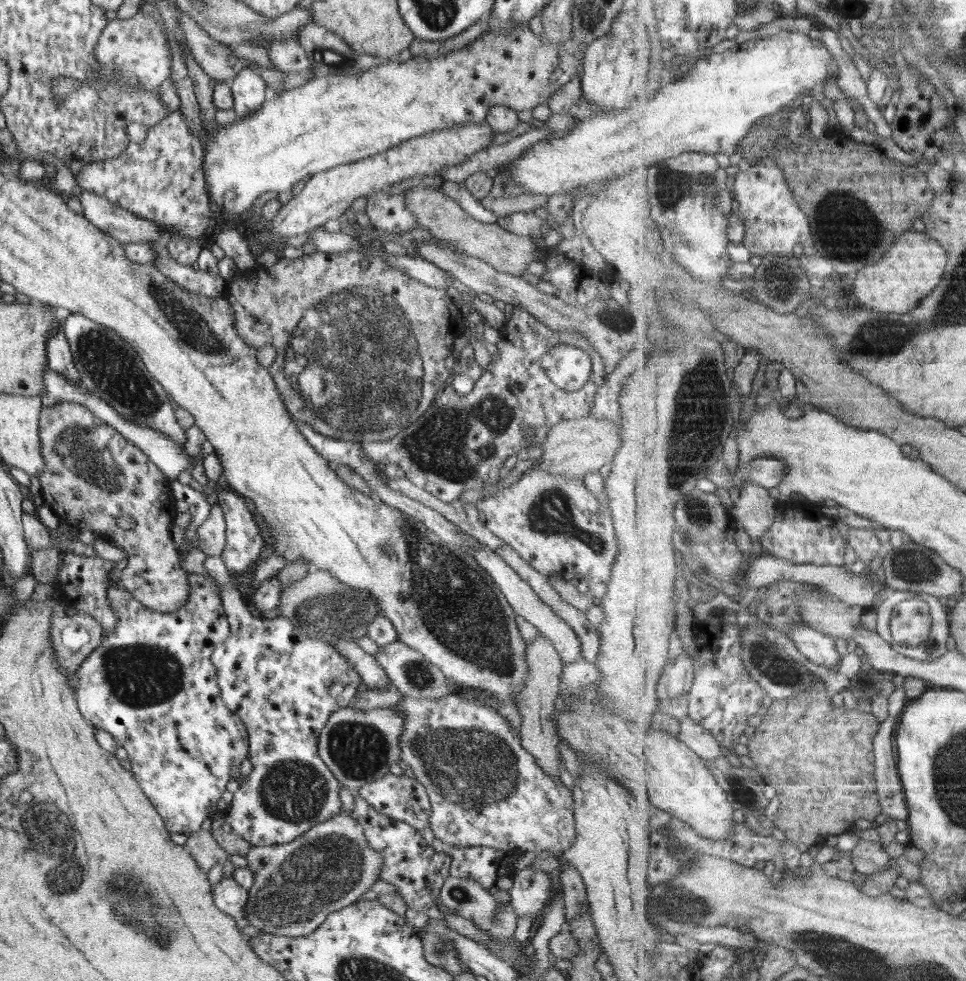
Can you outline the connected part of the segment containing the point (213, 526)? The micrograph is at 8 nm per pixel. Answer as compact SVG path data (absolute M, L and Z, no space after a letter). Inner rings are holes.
M216 502L210 506L209 516L197 527L197 549L207 556L220 556L224 547L224 530L224 516Z

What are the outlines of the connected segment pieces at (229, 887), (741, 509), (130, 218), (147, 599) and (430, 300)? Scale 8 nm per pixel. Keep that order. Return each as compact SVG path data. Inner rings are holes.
M221 877L218 883L211 886L213 904L225 914L228 914L236 922L236 926L239 928L239 923L243 924L245 918L244 906L246 905L246 900L248 897L248 892L241 888L231 877Z
M747 480L743 484L731 513L750 537L761 542L777 520L778 499L773 498L768 488L761 486L759 482Z
M82 190L78 200L83 208L84 218L93 227L120 243L147 243L150 240L163 242L168 239L161 226L157 226L155 222L141 220L102 196Z
M61 401L46 407L41 406L38 414L38 437L40 444L39 452L43 459L43 468L38 472L40 498L43 504L53 511L59 522L66 523L68 526L71 525L77 529L85 528L85 530L100 534L113 545L124 550L128 555L127 565L118 574L117 584L122 585L128 594L135 598L142 606L161 614L169 614L169 612L185 606L187 600L189 600L189 580L187 579L188 574L180 566L180 557L177 549L174 547L171 536L170 528L173 525L173 517L176 513L174 506L175 498L164 474L152 462L149 462L143 451L139 450L130 440L123 438L116 430L113 430L113 427L93 416L84 406L79 404ZM123 518L133 520L133 526L127 528L127 530L121 528L119 520L123 520Z
M360 250L328 254L319 251L302 254L298 258L277 258L269 268L258 265L250 271L238 270L230 279L225 279L224 296L232 310L233 326L236 333L249 346L255 349L267 344L275 349L274 362L268 367L284 409L293 420L307 423L315 432L329 440L385 442L401 428L417 420L429 408L439 390L450 380L450 373L445 368L445 357L453 349L453 340L459 337L464 328L463 318L458 307L451 302L444 289L430 287L403 271L397 269L387 260L370 256Z

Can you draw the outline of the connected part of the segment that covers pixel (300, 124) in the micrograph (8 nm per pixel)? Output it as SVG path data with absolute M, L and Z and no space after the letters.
M516 24L507 34L492 34L492 32L482 33L459 50L450 50L445 54L436 55L431 59L417 56L410 57L406 61L403 61L403 63L398 63L394 58L389 58L383 60L377 66L369 70L364 70L359 74L349 74L347 76L343 76L342 74L324 74L319 77L313 76L307 83L279 93L279 96L275 97L269 95L263 104L255 109L253 114L249 114L249 116L245 116L245 118L236 118L231 126L218 126L213 130L206 131L205 137L202 140L203 156L201 161L201 172L209 200L211 200L215 206L221 206L221 208L227 210L227 212L245 215L254 209L253 202L255 202L255 199L259 198L263 192L278 193L285 192L285 190L289 189L296 190L297 186L302 181L316 172L351 164L363 158L381 154L381 152L385 152L389 150L389 148L399 146L399 144L401 144L400 142L408 138L423 136L423 134L431 134L431 132L437 132L437 130L453 130L455 126L461 126L461 124L481 124L481 122L485 121L485 116L487 116L487 112L489 112L489 107L491 106L505 106L515 113L521 111L529 112L535 108L535 106L541 106L543 102L547 102L547 100L557 92L557 88L563 88L563 86L574 77L572 63L574 63L575 66L581 65L582 52L586 46L587 42L575 42L572 39L572 35L570 35L570 38L565 39L565 42L557 44L552 48L552 45L544 35L533 35L527 24L526 26Z

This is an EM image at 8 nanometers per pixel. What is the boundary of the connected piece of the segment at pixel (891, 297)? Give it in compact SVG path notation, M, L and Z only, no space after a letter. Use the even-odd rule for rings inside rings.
M925 231L907 232L899 238L899 242L891 248L883 262L866 266L853 276L855 296L865 308L871 306L881 312L901 314L911 312L943 282L947 264L949 254L941 242L931 238Z

